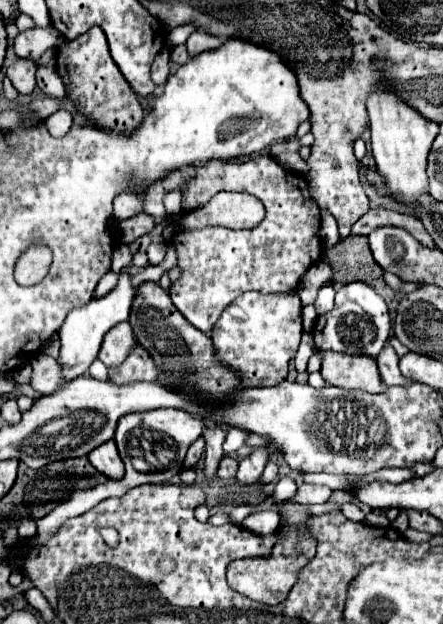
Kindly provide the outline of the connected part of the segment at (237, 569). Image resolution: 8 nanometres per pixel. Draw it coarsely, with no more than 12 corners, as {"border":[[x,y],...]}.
{"border":[[284,501],[268,559],[228,565],[228,585],[278,605],[316,555],[308,505]]}

